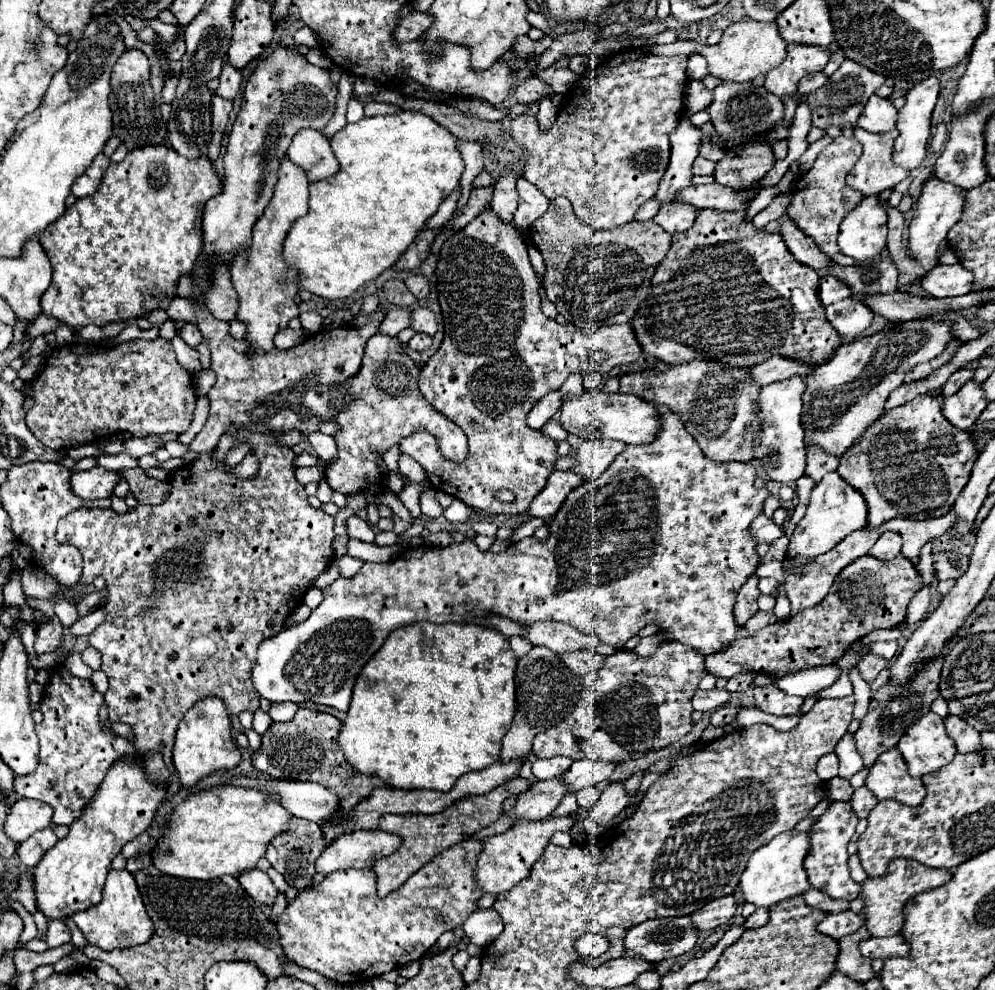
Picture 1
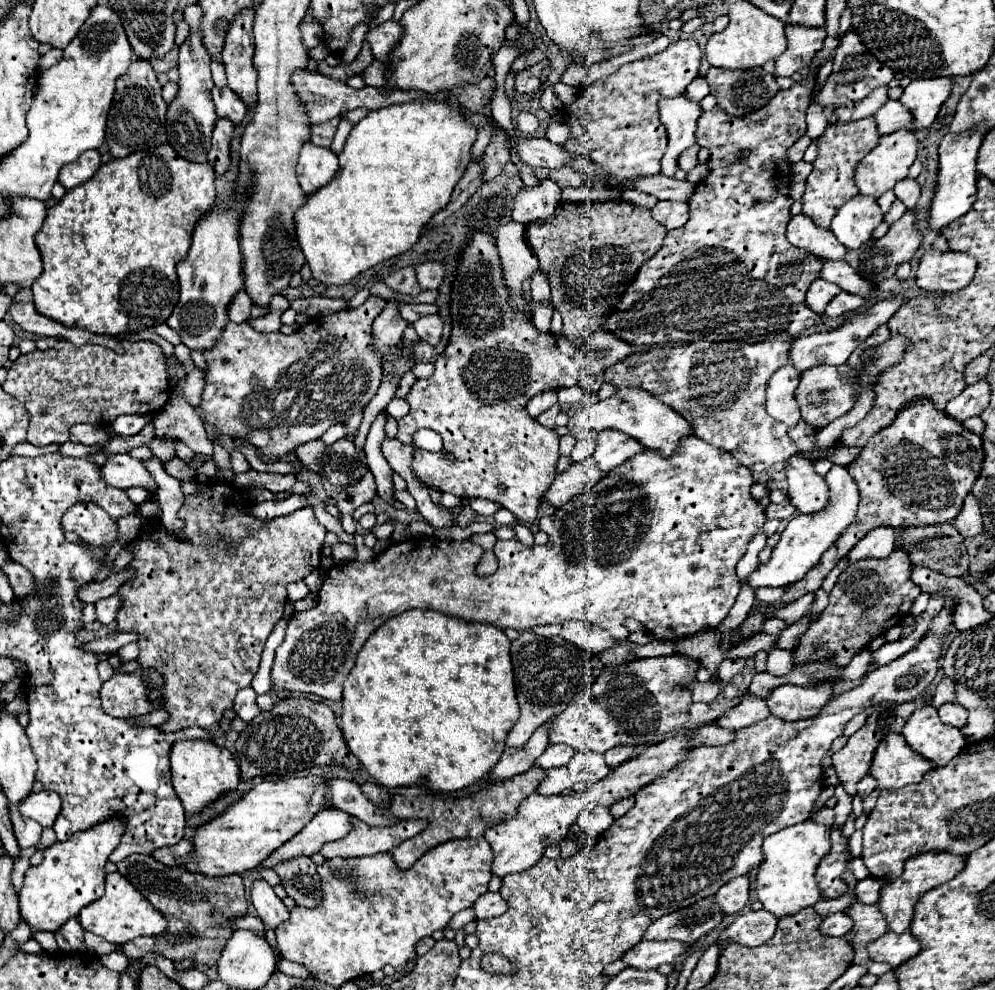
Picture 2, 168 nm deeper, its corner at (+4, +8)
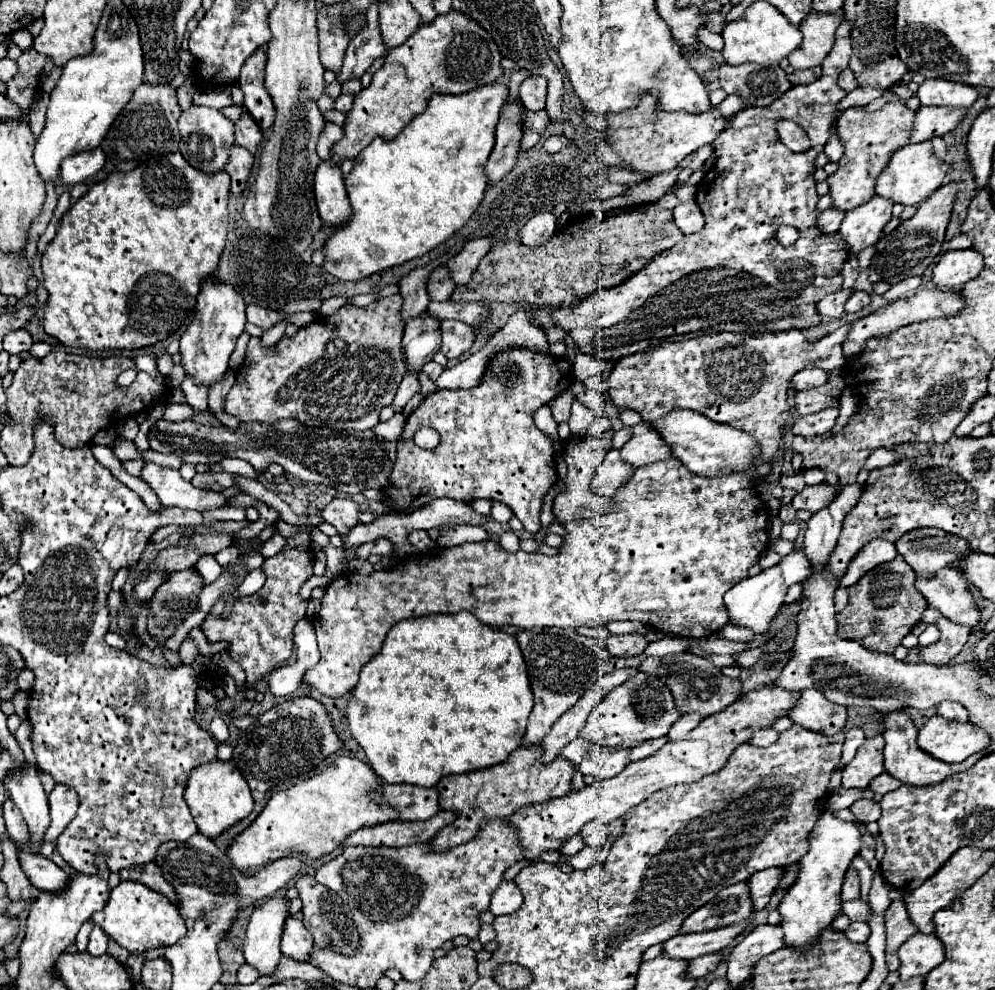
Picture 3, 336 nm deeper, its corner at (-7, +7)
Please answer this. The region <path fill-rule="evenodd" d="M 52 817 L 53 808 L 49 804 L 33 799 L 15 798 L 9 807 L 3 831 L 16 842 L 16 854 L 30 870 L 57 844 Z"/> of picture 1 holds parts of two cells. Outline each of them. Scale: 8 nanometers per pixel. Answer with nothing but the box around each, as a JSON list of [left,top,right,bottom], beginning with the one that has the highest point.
[[3,797,53,845],[16,825,58,870]]

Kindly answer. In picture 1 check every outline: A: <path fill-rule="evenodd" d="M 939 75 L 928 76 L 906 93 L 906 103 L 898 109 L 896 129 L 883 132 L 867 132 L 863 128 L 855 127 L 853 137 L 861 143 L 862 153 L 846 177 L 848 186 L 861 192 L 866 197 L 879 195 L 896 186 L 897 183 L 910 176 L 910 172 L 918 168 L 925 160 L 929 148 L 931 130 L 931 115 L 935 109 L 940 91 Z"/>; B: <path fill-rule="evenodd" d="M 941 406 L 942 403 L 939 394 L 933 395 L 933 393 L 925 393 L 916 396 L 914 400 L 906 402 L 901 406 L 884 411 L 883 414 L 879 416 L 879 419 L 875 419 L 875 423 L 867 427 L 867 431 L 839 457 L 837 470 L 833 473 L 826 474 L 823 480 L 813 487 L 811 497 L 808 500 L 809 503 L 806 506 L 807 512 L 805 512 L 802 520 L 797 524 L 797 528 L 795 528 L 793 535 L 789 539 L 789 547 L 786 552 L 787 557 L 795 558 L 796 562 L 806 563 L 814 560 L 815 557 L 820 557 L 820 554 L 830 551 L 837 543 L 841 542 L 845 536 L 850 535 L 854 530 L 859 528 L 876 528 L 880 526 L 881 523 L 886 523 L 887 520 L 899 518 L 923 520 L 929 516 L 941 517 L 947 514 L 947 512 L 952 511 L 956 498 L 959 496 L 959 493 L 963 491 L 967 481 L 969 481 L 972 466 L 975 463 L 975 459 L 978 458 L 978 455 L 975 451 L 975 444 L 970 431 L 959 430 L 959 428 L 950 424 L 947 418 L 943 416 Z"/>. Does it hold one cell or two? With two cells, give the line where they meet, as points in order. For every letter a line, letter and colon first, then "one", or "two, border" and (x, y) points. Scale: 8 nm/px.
A: two, border (896, 128), (898, 134), (894, 139), (891, 160), (909, 173)
B: two, border (836, 470), (862, 496), (867, 506), (868, 526)

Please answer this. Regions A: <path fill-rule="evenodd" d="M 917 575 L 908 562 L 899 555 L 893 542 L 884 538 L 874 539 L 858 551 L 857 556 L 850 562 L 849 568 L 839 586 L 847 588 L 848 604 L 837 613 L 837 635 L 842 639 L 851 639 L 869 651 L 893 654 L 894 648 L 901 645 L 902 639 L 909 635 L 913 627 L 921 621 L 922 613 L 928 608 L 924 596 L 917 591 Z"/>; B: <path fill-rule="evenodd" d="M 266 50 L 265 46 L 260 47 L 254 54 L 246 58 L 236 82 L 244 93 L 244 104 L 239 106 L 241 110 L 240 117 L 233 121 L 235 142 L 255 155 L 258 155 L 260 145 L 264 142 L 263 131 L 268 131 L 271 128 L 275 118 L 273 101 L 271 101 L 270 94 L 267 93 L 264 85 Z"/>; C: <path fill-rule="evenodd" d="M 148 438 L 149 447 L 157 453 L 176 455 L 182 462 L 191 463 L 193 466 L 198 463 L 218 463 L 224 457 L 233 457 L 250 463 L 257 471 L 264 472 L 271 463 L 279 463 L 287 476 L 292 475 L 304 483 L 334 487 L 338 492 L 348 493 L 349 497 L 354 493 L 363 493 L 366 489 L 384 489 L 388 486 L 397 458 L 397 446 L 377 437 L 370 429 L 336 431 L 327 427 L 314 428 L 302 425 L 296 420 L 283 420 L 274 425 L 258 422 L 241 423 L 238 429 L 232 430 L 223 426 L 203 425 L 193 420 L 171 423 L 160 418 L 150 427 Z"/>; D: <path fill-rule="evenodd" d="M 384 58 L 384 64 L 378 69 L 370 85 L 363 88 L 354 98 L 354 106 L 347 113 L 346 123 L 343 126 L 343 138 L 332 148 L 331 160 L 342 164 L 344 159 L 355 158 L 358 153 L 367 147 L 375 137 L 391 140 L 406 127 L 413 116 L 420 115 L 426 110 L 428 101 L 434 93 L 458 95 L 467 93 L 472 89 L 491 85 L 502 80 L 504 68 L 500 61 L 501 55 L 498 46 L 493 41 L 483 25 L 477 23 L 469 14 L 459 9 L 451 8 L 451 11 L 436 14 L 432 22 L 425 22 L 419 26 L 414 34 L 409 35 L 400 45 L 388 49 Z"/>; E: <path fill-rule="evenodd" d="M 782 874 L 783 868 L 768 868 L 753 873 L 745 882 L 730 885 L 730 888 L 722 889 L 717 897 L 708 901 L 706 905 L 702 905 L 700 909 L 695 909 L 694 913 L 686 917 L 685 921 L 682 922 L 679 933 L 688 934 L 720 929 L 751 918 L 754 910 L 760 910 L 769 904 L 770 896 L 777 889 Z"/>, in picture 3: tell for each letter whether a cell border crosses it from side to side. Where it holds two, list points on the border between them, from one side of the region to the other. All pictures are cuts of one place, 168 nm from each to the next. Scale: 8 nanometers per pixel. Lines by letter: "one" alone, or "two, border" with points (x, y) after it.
A: two, border (898, 555), (888, 562), (877, 564), (853, 584), (849, 584), (846, 587)
B: two, border (243, 105), (253, 118), (263, 130)
C: one
D: one
E: two, border (745, 881), (749, 893), (750, 906), (753, 910)

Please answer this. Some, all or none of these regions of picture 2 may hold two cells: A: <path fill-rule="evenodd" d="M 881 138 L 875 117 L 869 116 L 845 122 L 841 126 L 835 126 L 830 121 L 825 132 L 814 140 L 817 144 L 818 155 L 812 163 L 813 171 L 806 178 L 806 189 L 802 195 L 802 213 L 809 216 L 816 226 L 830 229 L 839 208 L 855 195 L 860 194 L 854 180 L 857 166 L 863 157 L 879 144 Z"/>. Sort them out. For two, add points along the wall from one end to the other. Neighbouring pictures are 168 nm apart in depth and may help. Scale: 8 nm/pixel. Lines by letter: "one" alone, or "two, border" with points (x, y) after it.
A: one

